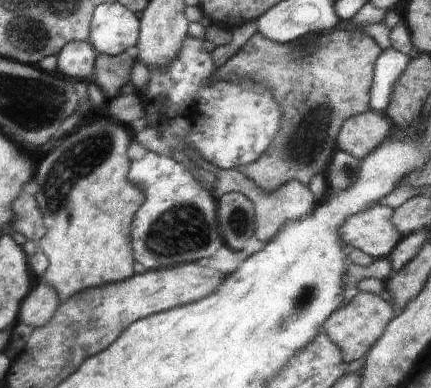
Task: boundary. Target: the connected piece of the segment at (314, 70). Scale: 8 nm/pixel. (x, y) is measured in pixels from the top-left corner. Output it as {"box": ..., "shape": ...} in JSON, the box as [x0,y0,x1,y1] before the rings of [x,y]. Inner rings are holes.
{"box":[211,29,383,193],"shape":[[[345,29],[322,33],[318,36],[318,47],[314,55],[300,57],[304,45],[280,44],[264,35],[255,35],[241,51],[216,68],[211,78],[212,82],[250,79],[256,85],[268,85],[276,101],[284,105],[284,129],[280,129],[280,137],[254,163],[237,169],[262,187],[264,193],[272,193],[292,179],[312,185],[320,173],[328,173],[332,157],[341,150],[336,141],[343,125],[348,119],[372,110],[375,61],[383,49],[364,31]]]}

